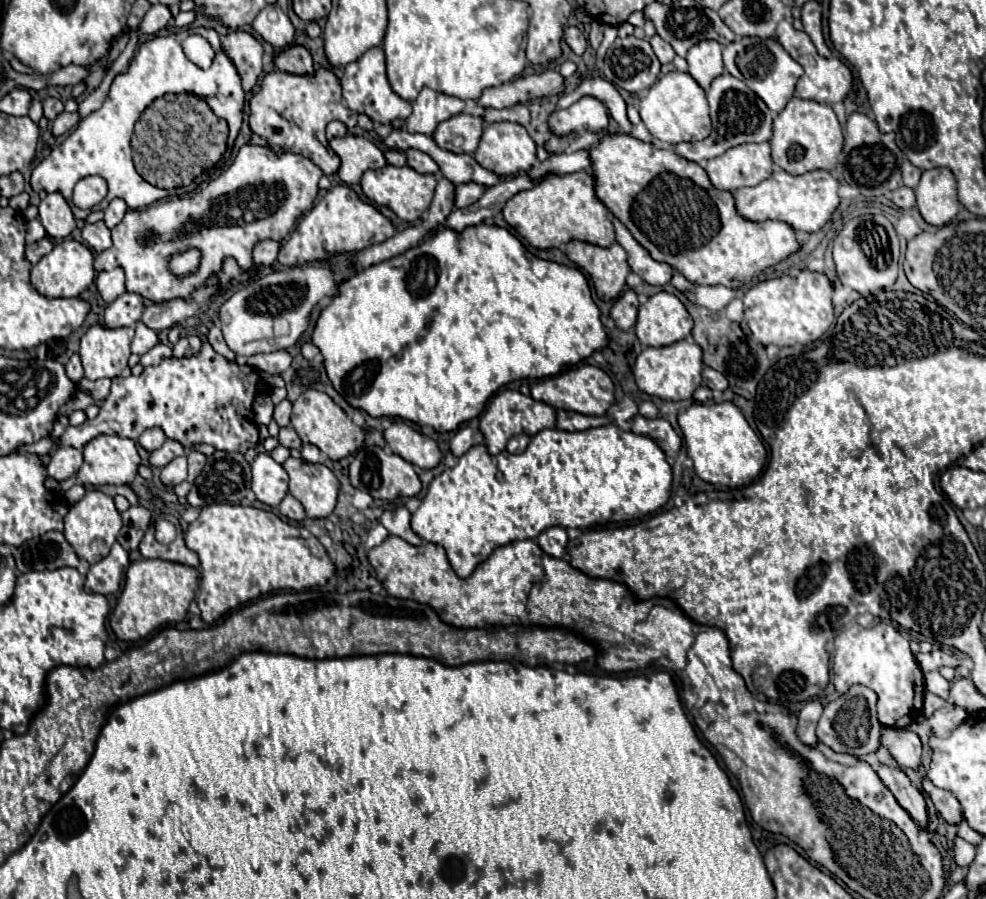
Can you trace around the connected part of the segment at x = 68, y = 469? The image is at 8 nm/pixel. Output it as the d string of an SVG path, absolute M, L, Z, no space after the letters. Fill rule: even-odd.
M63 446L63 448L57 448L53 454L51 454L51 462L47 466L47 474L51 478L55 478L57 482L61 480L67 480L71 476L77 474L77 470L81 468L83 464L83 454L81 450L77 448L71 448L71 446Z

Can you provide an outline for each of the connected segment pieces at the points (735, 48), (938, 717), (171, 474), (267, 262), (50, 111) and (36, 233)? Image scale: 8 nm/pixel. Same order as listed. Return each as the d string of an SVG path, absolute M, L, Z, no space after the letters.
M739 36L723 48L723 62L727 72L735 78L741 78L773 112L781 112L785 102L793 98L795 84L803 74L801 64L797 64L775 38L763 40L757 36Z
M959 708L953 710L939 710L937 714L925 718L927 724L933 728L935 736L949 736L951 730L955 730L963 720L965 720L965 712Z
M177 456L161 470L161 482L173 488L183 480L187 480L187 456Z
M263 240L253 248L253 262L257 266L271 266L277 260L279 254L279 242L275 240Z
M45 98L43 100L43 112L47 120L55 120L59 112L63 112L63 102L59 98Z
M31 220L27 224L27 244L33 244L45 236L45 228L41 226L39 220Z

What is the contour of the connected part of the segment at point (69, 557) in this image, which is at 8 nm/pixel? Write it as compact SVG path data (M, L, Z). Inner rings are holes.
M47 532L39 538L25 542L25 556L21 556L23 572L27 570L55 570L61 566L77 566L79 560L69 548L69 542L61 532Z

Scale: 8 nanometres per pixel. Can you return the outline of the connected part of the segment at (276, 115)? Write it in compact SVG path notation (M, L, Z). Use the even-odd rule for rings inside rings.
M315 68L313 74L289 74L273 70L263 76L259 90L249 100L249 128L271 144L287 146L291 152L309 158L324 174L337 173L340 158L327 144L325 128L331 120L341 120L348 129L357 125L357 114L343 106L341 84L327 68Z

